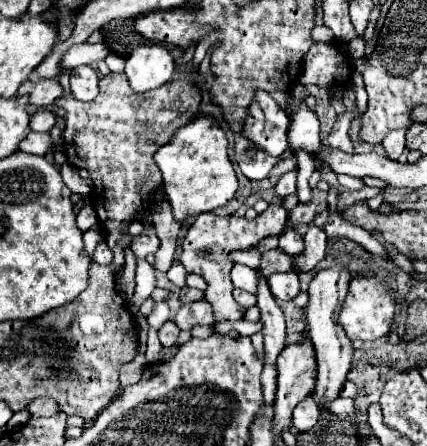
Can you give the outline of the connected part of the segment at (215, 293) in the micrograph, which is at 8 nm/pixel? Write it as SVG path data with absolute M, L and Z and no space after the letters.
M296 193L288 195L282 203L270 203L268 209L264 213L256 215L254 221L246 221L244 217L218 217L214 213L202 213L186 229L186 235L182 241L180 263L186 267L188 273L196 273L206 279L208 289L204 291L204 295L206 295L206 301L214 309L214 323L244 319L244 311L240 311L240 305L232 297L234 285L230 281L230 269L234 263L228 259L228 253L236 251L236 249L256 247L256 243L266 235L278 235L284 229L286 219L288 219L288 211L294 205L298 205Z

